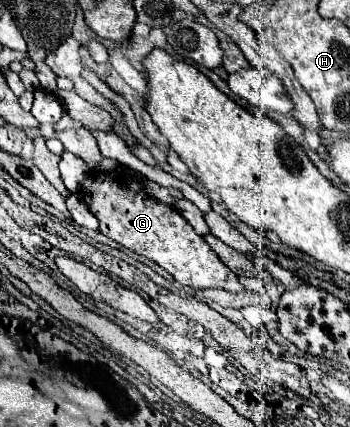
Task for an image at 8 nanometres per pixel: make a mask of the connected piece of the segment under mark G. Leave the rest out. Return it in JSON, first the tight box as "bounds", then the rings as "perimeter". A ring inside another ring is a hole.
{"bounds":[79,171,245,293],"perimeter":[[[93,171],[83,181],[79,197],[85,201],[89,211],[99,219],[101,223],[99,231],[103,235],[159,263],[181,285],[187,285],[191,289],[225,289],[231,293],[245,291],[239,279],[231,275],[227,267],[223,267],[215,251],[211,251],[211,247],[203,243],[203,237],[195,233],[195,229],[183,219],[183,215],[177,209],[151,199],[143,191],[143,185],[136,179],[128,176],[126,178],[121,173],[118,178],[114,174]],[[217,273],[221,277],[217,277]]]}

